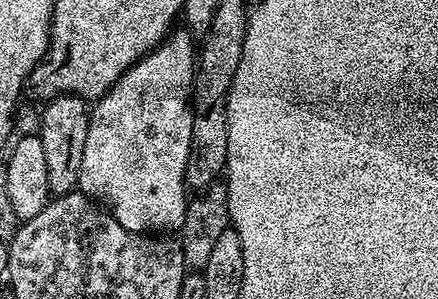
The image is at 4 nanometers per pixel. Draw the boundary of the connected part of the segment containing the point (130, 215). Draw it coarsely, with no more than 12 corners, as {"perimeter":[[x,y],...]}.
{"perimeter":[[170,31],[96,100],[77,187],[128,231],[185,220],[193,77]]}

